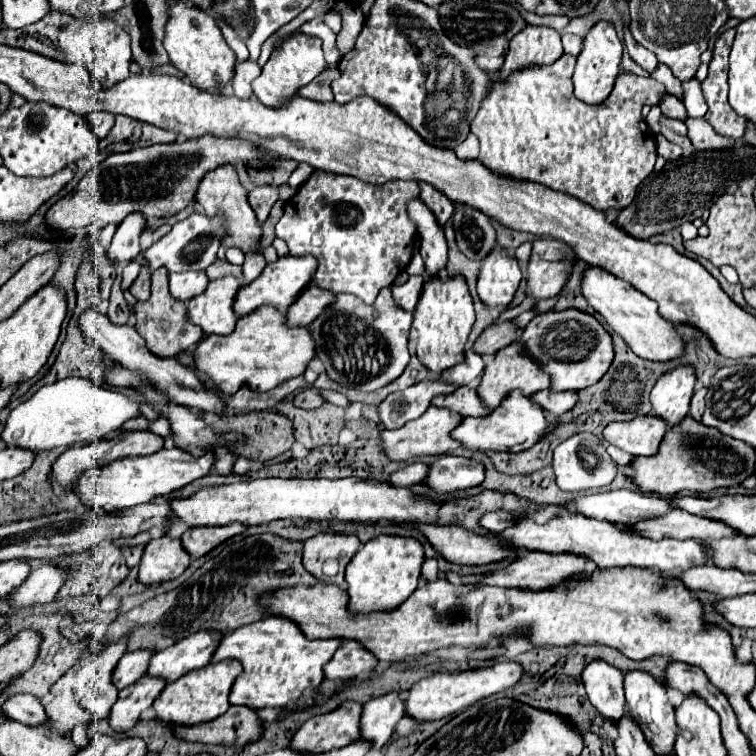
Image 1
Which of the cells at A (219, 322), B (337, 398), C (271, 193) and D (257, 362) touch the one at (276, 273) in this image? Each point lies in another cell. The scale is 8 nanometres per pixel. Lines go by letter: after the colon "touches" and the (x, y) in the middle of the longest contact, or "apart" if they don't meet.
A: touches (233, 301)
B: apart
C: apart
D: touches (263, 306)

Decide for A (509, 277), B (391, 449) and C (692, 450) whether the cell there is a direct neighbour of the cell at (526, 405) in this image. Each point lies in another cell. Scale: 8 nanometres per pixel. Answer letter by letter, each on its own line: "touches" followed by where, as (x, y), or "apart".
A: apart
B: touches (453, 436)
C: apart

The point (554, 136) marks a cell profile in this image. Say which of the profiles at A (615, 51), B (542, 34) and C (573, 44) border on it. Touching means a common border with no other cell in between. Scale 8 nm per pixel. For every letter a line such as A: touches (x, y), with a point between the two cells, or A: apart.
A: touches (581, 99)
B: touches (529, 65)
C: touches (570, 53)

